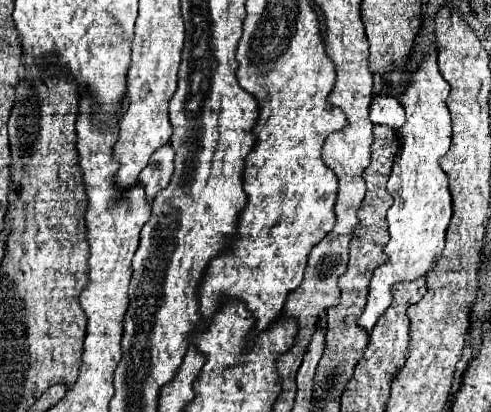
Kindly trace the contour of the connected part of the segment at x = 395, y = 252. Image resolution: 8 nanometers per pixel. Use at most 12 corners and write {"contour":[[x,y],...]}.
{"contour":[[431,49],[401,99],[407,121],[387,191],[389,261],[359,325],[393,283],[423,277],[451,219],[449,83]]}

